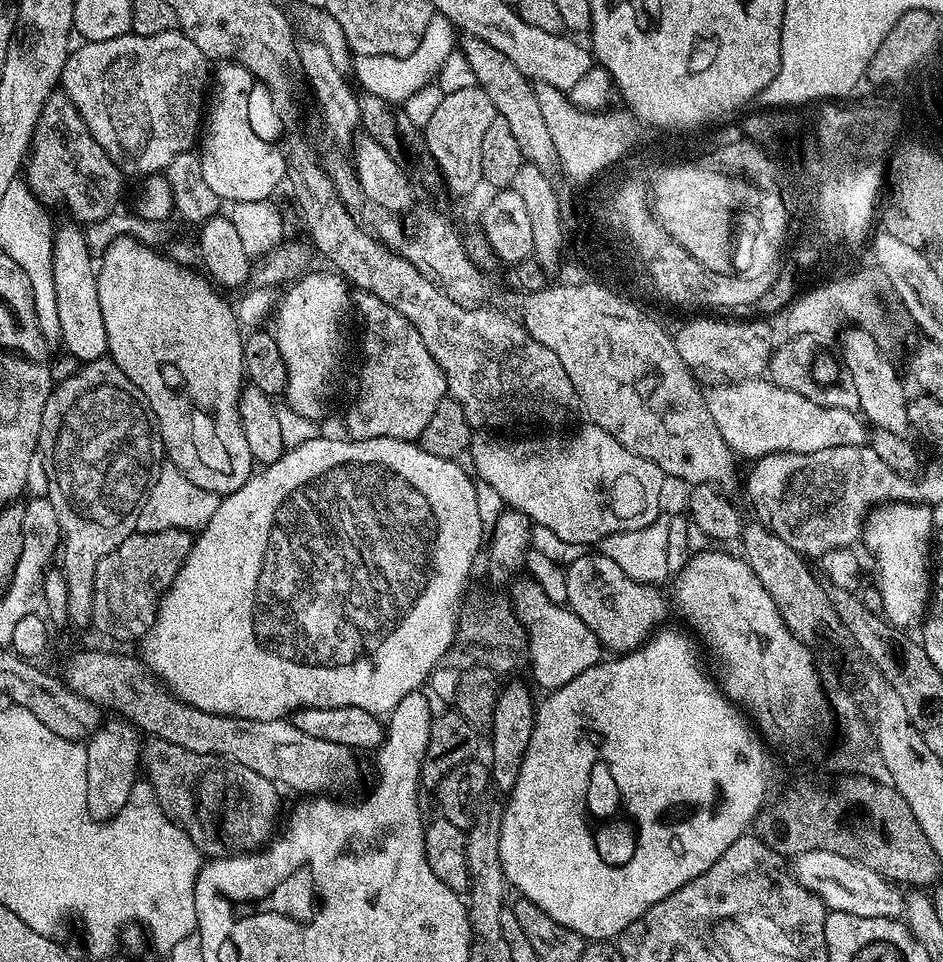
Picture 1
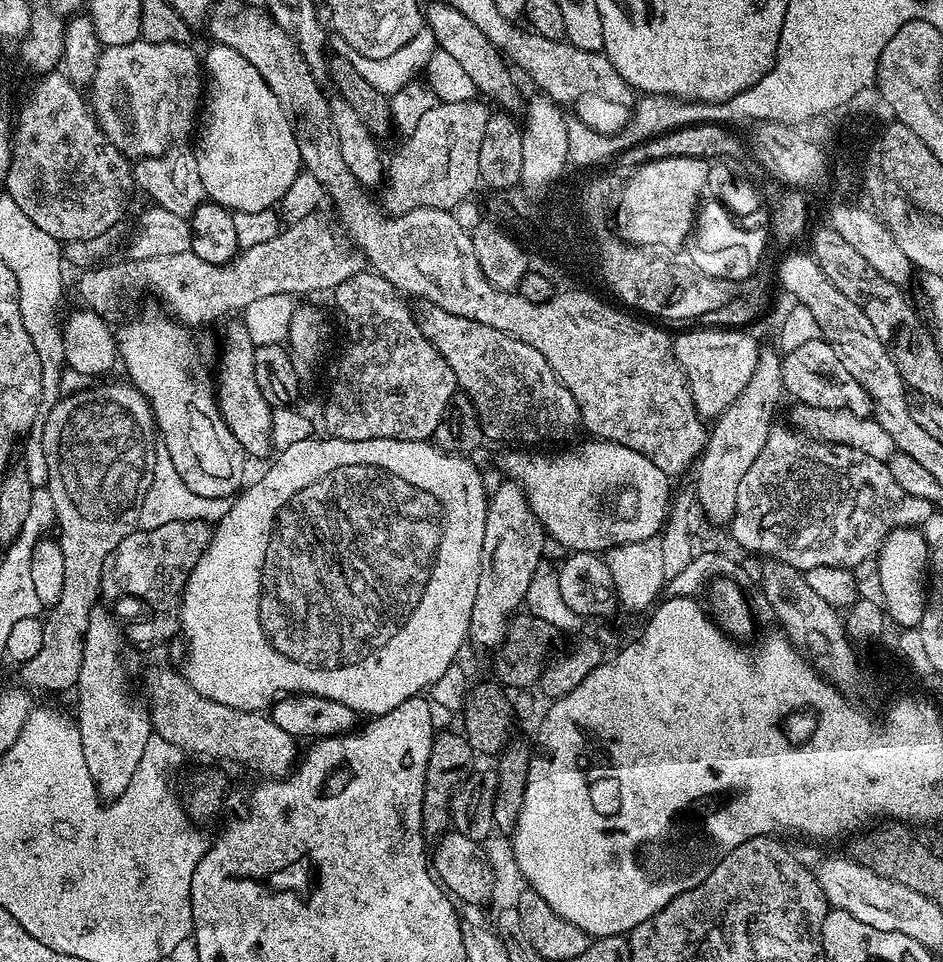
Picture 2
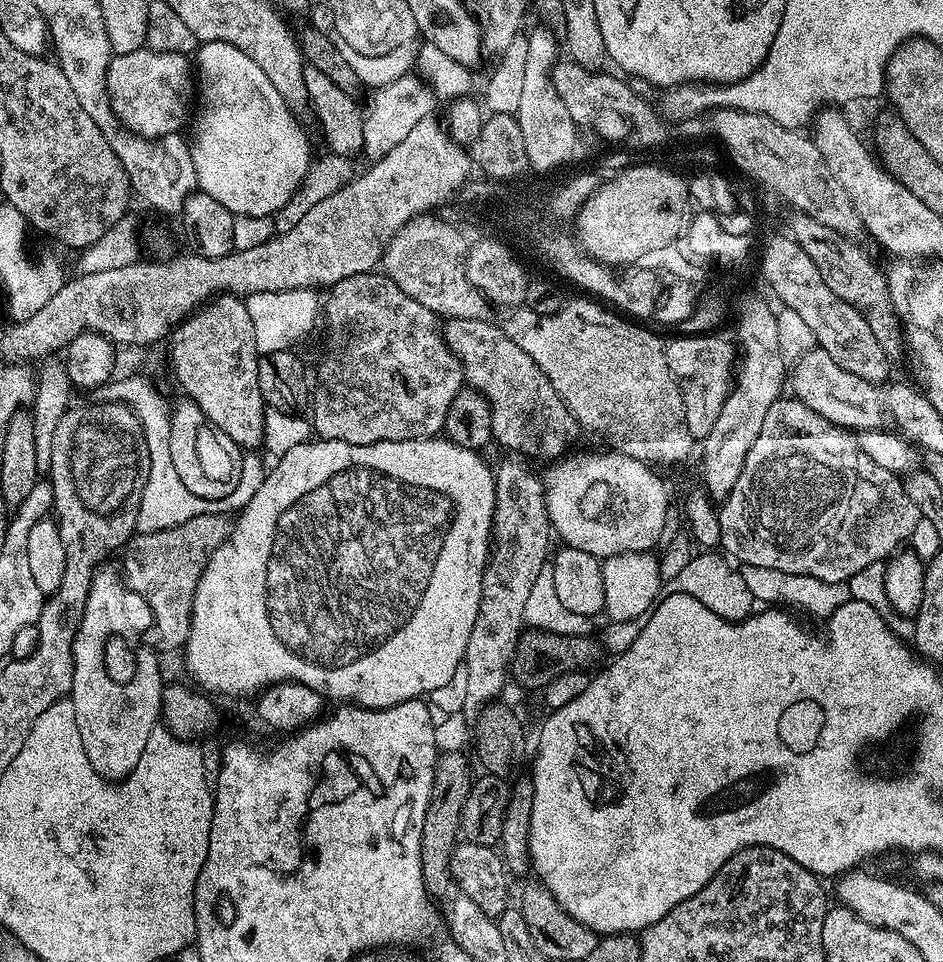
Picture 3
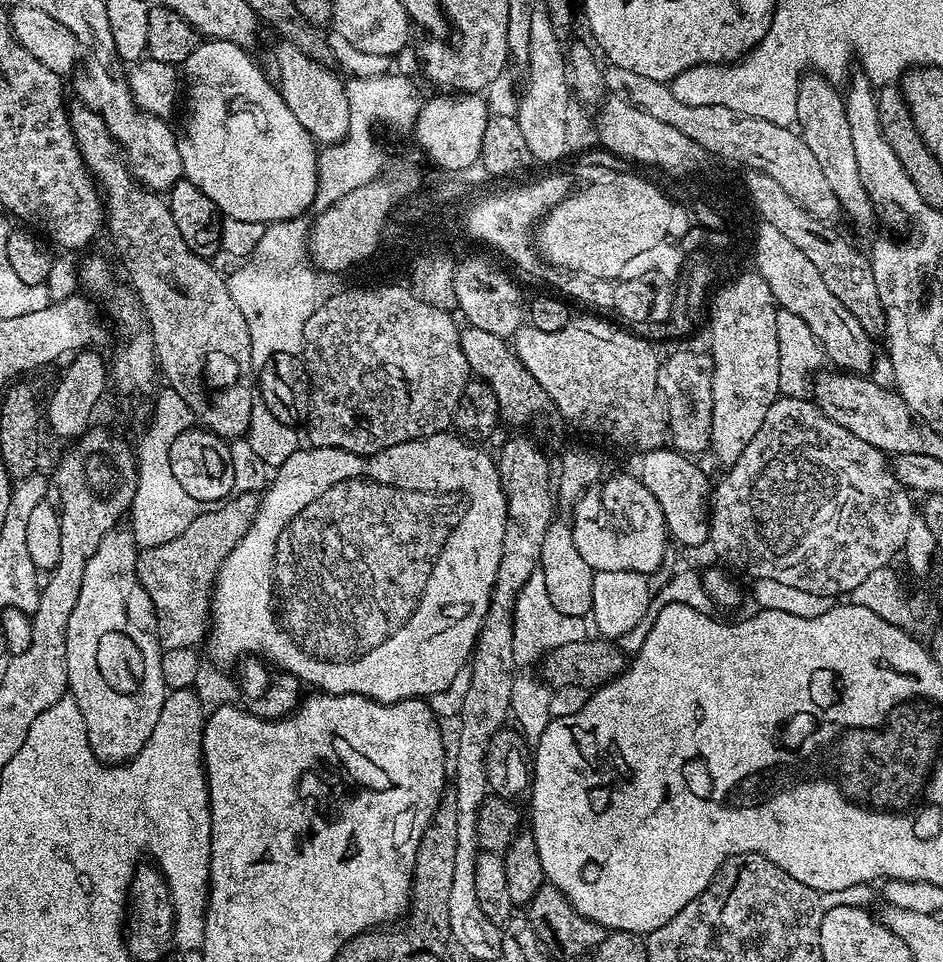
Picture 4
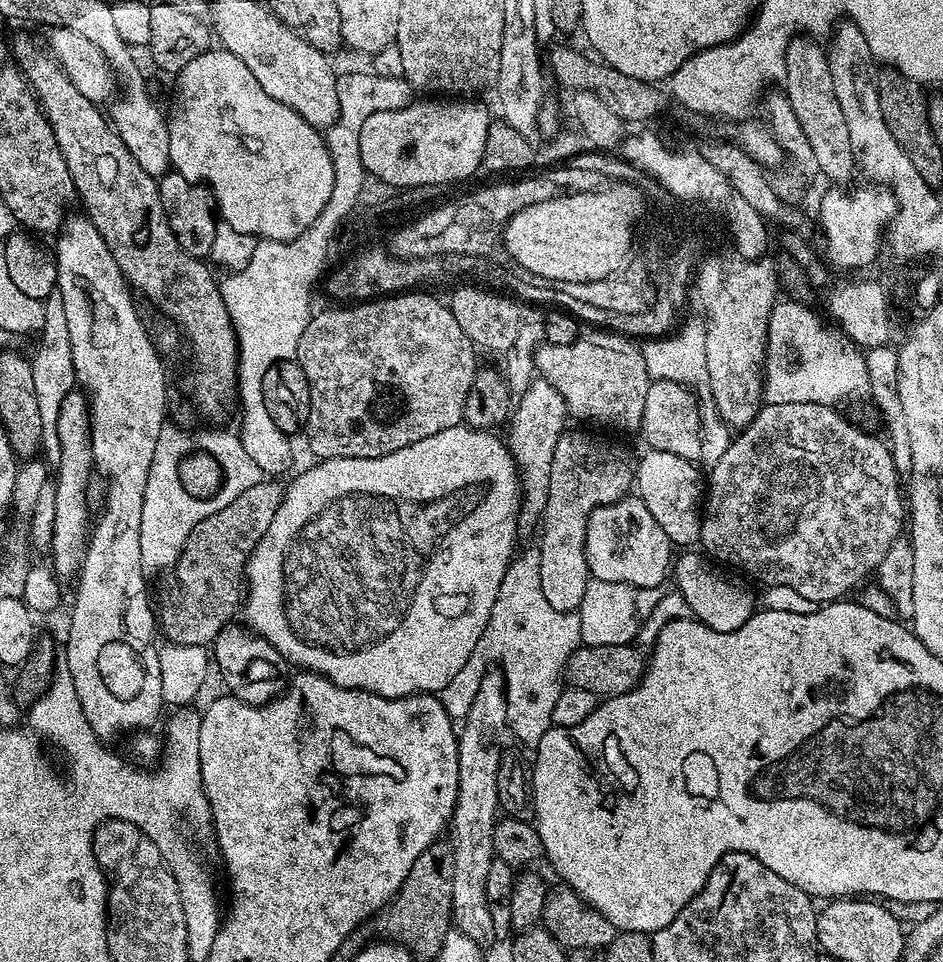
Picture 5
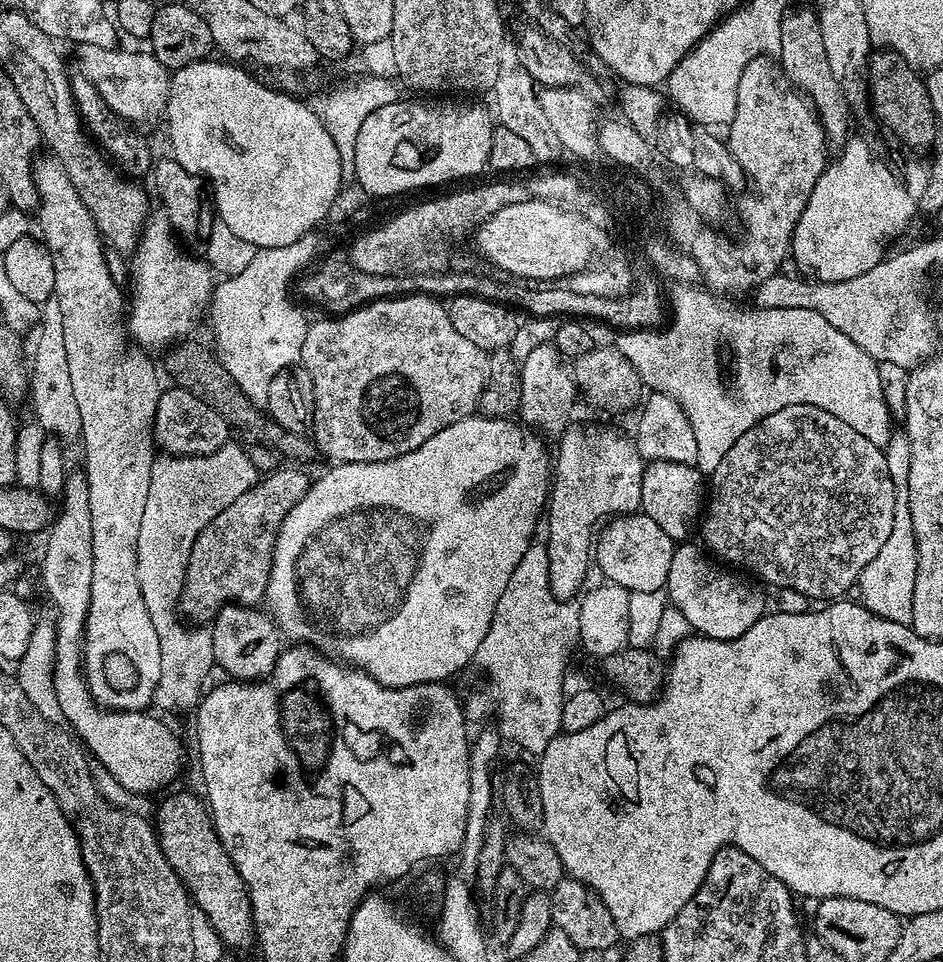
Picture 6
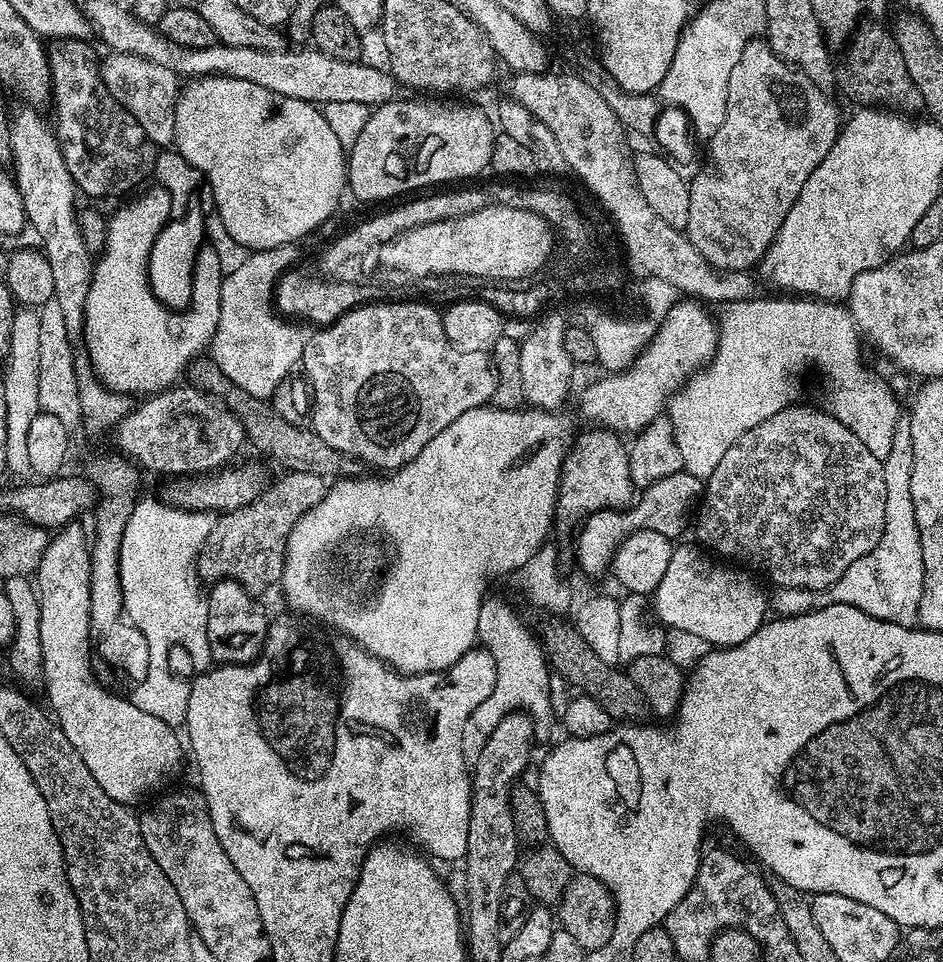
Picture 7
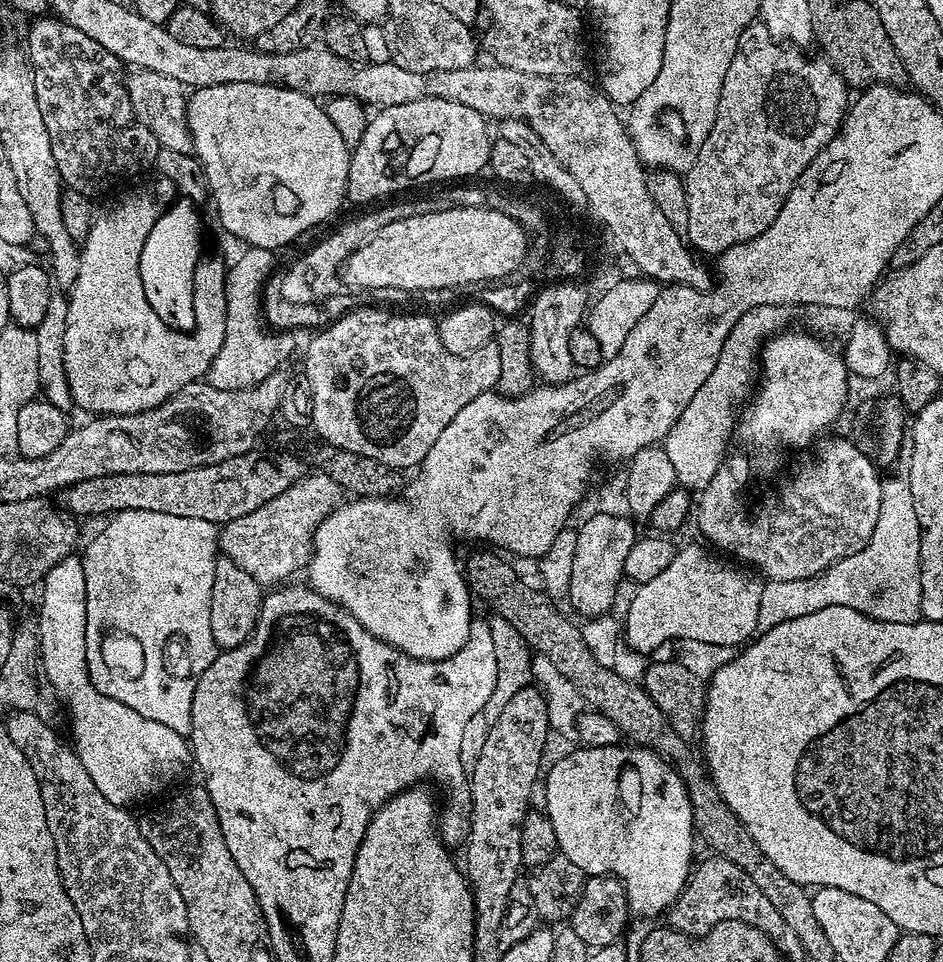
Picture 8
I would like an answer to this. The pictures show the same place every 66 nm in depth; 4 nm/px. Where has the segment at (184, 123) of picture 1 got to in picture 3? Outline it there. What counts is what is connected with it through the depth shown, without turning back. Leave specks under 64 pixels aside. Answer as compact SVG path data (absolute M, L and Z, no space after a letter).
M142 47L133 53L113 55L106 74L108 97L112 103L112 112L120 119L127 131L155 138L157 136L175 136L180 127L188 120L188 107L194 104L194 68L188 56L156 52L153 48Z

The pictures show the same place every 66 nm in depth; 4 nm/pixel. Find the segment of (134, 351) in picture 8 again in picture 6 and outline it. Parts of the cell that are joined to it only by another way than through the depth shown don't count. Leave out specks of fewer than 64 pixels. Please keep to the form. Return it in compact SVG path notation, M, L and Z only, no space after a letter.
M153 219L145 227L138 240L138 255L136 265L132 268L132 302L126 308L126 328L131 339L135 341L141 349L152 350L150 348L162 348L168 350L177 342L189 339L196 328L196 323L200 319L205 319L213 299L214 273L211 267L203 263L195 264L188 256L182 256L175 260L176 252L172 249L174 233L163 219Z

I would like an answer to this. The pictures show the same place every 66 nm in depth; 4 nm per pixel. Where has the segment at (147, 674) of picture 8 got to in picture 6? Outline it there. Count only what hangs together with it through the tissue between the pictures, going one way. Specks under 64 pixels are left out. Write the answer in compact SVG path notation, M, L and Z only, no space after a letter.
M235 442L224 444L208 456L164 454L152 463L150 494L146 494L146 510L142 510L142 524L138 530L136 574L140 593L144 596L146 610L154 622L154 630L158 630L160 639L162 666L160 667L160 681L156 687L155 703L161 704L164 708L189 707L188 709L191 709L202 695L202 689L205 687L204 679L207 678L208 671L213 671L214 668L211 631L204 626L189 626L178 611L180 595L184 592L184 575L190 558L190 550L202 529L211 520L218 518L218 514L222 514L222 510L226 510L226 506L234 502L234 498L238 498L247 488L251 488L257 479L258 473L252 465L251 458Z

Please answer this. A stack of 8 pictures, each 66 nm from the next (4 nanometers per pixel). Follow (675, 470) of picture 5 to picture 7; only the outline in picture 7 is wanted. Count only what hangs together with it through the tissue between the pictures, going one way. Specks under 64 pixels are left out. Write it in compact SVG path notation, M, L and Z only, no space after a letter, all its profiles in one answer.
M683 470L667 475L666 478L659 479L652 483L650 487L643 489L634 505L626 509L603 508L601 511L592 512L591 515L579 525L578 533L580 537L576 540L576 560L580 563L580 568L588 576L600 576L611 569L612 560L625 538L640 530L656 531L671 540L679 539L684 530L691 525L701 496L703 495L704 482L696 475Z

